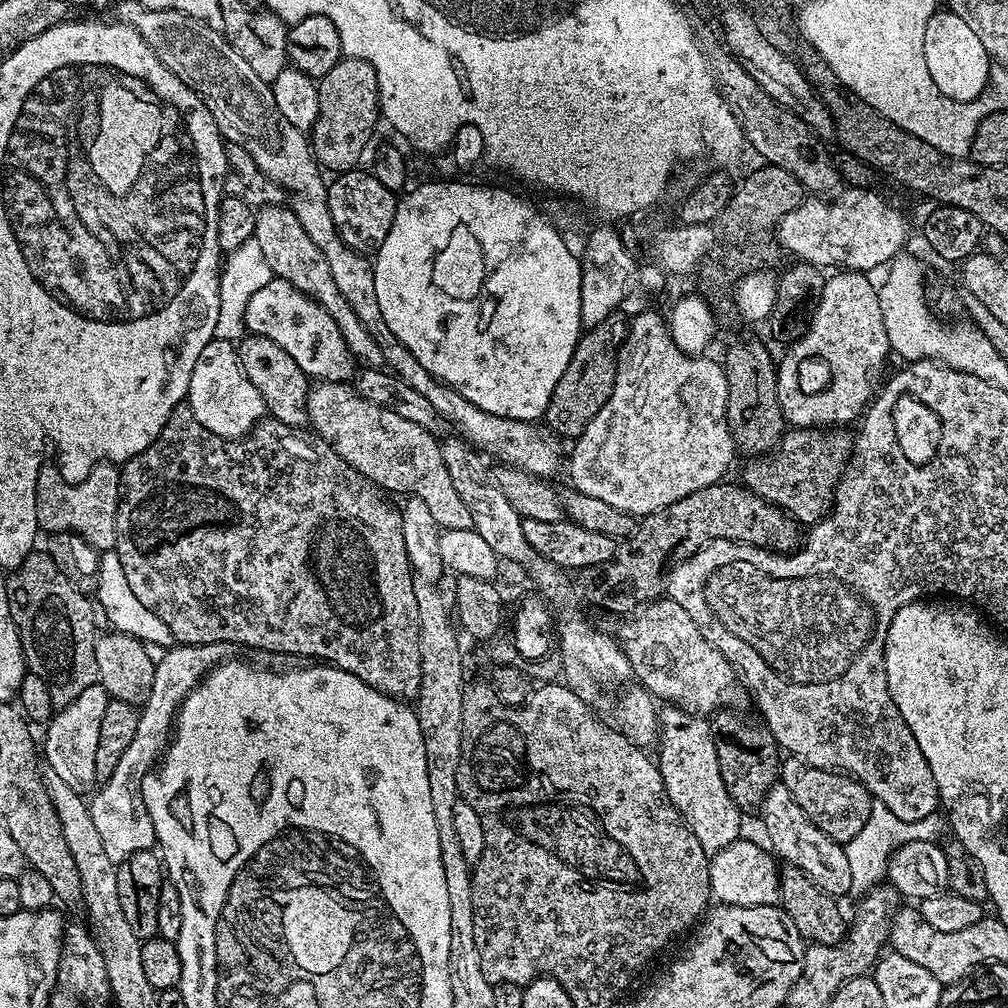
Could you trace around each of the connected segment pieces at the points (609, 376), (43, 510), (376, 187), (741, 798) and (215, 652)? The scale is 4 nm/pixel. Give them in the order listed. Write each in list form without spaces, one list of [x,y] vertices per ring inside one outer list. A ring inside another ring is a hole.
[[[600,326],[600,332],[596,332],[593,328],[587,330],[592,336],[585,331],[584,334],[588,337],[586,340],[581,335],[570,358],[570,366],[562,370],[562,378],[558,378],[558,386],[554,386],[554,394],[550,394],[550,402],[544,411],[543,419],[548,420],[547,427],[557,437],[575,438],[582,435],[586,426],[590,426],[594,414],[598,414],[598,410],[606,406],[614,390],[616,360],[620,357],[620,348],[612,348],[612,332],[608,332],[608,328]]]
[[[112,462],[96,464],[94,470],[90,470],[90,474],[86,474],[86,478],[82,478],[82,482],[77,484],[66,482],[63,478],[57,479],[57,484],[47,484],[47,479],[44,478],[38,481],[36,484],[36,522],[43,531],[45,528],[45,533],[73,532],[86,538],[86,542],[90,542],[90,546],[94,546],[97,552],[110,552],[116,546],[119,501],[120,468]]]
[[[353,170],[341,172],[336,181],[328,184],[328,205],[334,218],[336,233],[344,244],[355,248],[357,252],[374,254],[386,242],[390,226],[394,226],[397,193],[391,192],[371,171]]]
[[[720,710],[711,717],[710,723],[716,733],[716,749],[718,750],[718,770],[722,774],[722,782],[726,782],[726,794],[736,801],[741,810],[759,809],[761,802],[766,798],[768,791],[778,783],[780,765],[782,763],[782,749],[772,736],[772,732],[763,723],[755,724],[747,720],[736,710]]]
[[[177,644],[167,649],[159,660],[155,661],[153,685],[150,696],[139,709],[138,728],[130,746],[121,754],[110,778],[95,789],[96,797],[90,800],[94,827],[102,838],[102,846],[110,862],[117,866],[130,854],[149,851],[156,844],[154,822],[148,817],[144,799],[140,797],[140,787],[149,771],[157,767],[163,757],[164,749],[174,731],[176,713],[193,687],[204,679],[204,675],[226,656],[225,645],[222,644]]]

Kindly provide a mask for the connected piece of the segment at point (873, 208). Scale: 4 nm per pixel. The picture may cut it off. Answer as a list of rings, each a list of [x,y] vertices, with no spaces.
[[[848,188],[845,192],[837,191],[836,200],[832,198],[806,198],[794,210],[784,215],[778,225],[778,240],[784,243],[786,251],[797,261],[813,264],[821,270],[836,270],[843,266],[865,274],[879,264],[887,265],[905,246],[908,240],[908,220],[900,208],[895,208],[886,197],[872,188]]]

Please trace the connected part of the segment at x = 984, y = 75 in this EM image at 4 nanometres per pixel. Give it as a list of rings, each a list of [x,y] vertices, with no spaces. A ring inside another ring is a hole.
[[[937,9],[927,22],[923,36],[923,58],[939,92],[957,101],[974,100],[983,95],[989,85],[992,62],[981,39],[962,18],[948,9]]]

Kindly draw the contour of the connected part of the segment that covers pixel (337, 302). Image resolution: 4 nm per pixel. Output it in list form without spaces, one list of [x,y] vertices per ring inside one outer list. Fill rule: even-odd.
[[[269,206],[261,208],[256,213],[255,237],[262,254],[266,257],[266,263],[270,265],[273,277],[278,280],[290,282],[298,290],[302,290],[312,300],[317,300],[334,318],[346,346],[352,351],[357,361],[368,366],[376,366],[384,359],[384,350],[380,347],[379,340],[368,331],[358,314],[342,298],[338,286],[334,286],[334,277],[330,275],[330,265],[318,246],[314,246],[310,234],[302,230],[302,222],[292,213],[288,206]]]

